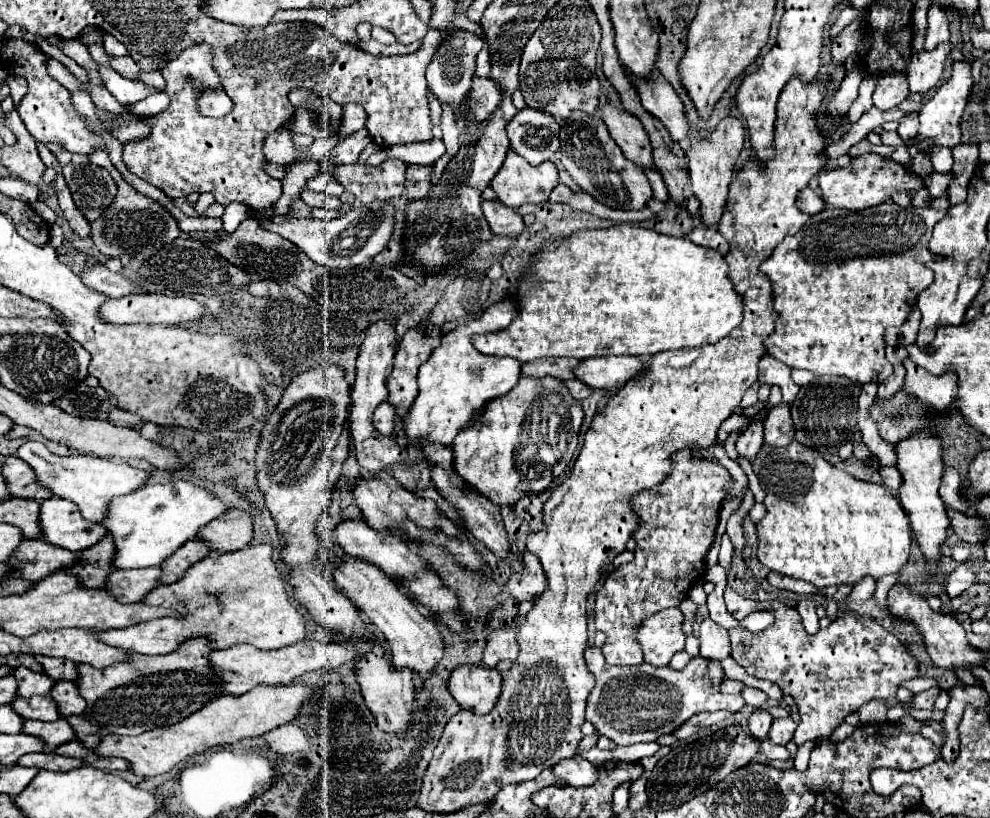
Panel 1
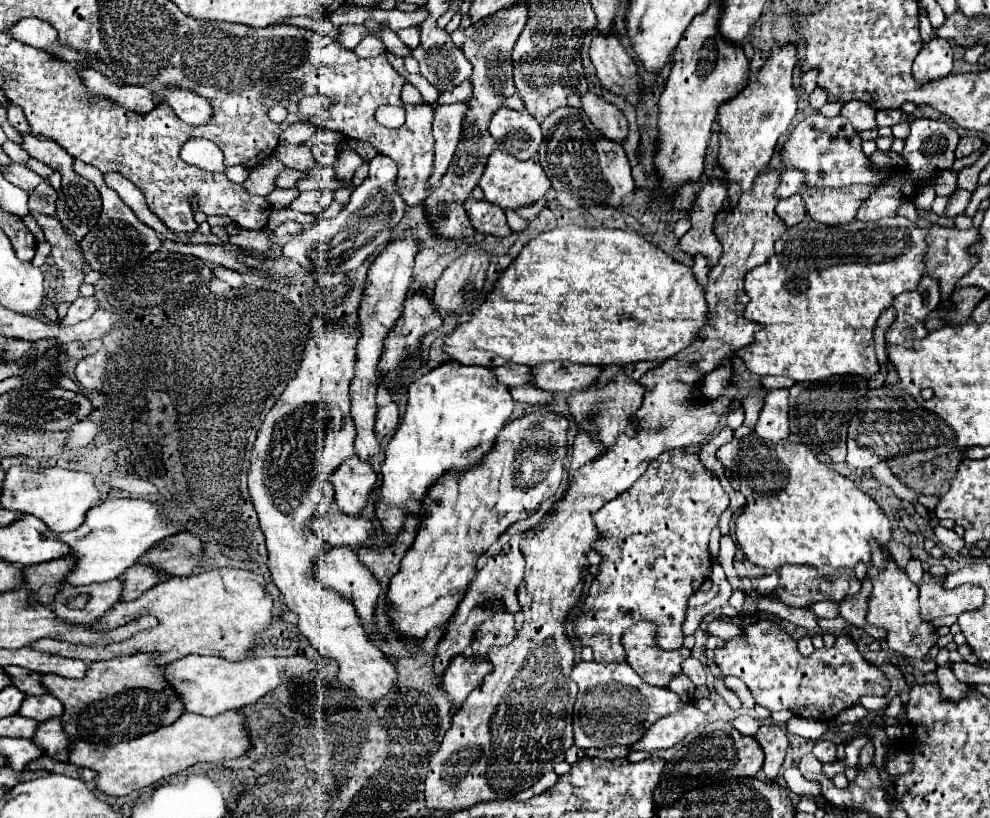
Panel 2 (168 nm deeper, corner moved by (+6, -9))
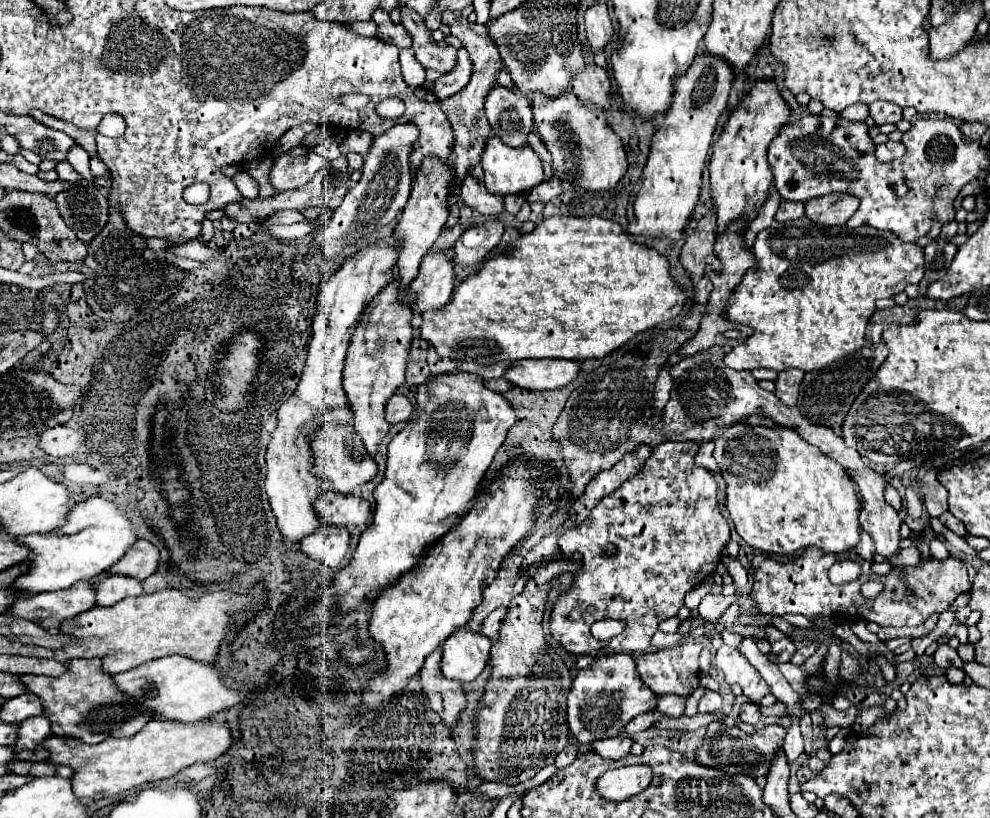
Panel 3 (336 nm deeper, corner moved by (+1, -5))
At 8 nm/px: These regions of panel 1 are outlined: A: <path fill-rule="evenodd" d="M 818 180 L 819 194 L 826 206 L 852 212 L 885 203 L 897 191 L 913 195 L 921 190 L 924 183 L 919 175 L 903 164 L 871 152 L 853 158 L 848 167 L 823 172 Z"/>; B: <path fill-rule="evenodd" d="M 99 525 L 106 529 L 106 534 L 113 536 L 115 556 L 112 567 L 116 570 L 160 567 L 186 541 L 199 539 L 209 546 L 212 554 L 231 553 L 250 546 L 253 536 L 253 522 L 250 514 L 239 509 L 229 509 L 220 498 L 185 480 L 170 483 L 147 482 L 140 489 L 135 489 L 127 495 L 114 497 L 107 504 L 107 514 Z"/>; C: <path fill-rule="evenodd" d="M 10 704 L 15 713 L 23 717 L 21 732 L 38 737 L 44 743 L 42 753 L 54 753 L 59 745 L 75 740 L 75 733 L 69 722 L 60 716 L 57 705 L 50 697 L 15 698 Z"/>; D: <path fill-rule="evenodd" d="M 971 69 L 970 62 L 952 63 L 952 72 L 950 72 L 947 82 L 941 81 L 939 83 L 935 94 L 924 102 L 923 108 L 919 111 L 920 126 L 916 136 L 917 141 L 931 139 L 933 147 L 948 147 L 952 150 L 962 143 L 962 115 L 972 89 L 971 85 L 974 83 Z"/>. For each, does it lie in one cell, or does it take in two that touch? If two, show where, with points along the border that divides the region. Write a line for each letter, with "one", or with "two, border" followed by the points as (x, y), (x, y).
A: one
B: two, border (228, 508), (225, 512), (207, 522), (196, 533), (196, 538)
C: two, border (60, 716), (52, 721), (24, 720)
D: one

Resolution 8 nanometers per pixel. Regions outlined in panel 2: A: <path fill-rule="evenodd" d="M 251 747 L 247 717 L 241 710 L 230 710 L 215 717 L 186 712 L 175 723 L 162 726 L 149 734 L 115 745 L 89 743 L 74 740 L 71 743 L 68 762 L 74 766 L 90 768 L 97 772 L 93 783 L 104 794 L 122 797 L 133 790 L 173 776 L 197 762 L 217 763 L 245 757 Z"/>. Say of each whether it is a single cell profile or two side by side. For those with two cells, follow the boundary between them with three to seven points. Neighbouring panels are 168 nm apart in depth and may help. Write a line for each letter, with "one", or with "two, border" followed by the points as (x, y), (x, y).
A: one

